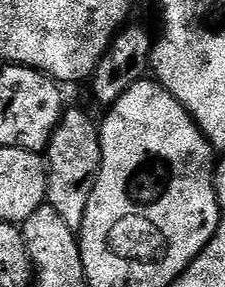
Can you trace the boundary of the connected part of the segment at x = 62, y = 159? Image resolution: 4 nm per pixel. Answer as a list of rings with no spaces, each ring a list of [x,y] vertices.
[[[67,107],[62,121],[50,135],[50,147],[44,153],[46,162],[46,203],[60,214],[68,230],[75,234],[82,231],[84,210],[88,210],[88,198],[92,194],[92,183],[102,161],[102,137],[97,123],[90,121],[86,112]]]

